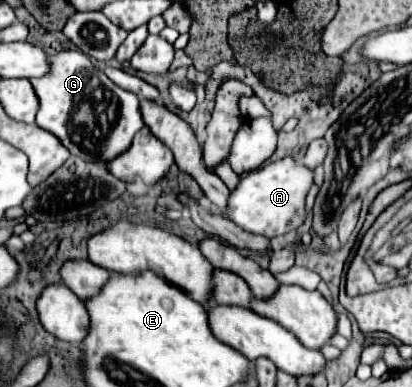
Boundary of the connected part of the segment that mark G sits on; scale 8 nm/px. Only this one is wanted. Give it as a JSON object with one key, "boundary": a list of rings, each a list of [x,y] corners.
{"boundary":[[[61,51],[51,57],[51,71],[41,79],[31,79],[39,97],[37,125],[53,133],[71,155],[97,165],[107,165],[125,149],[141,127],[141,107],[137,95],[117,87],[111,79],[93,67],[81,51]]]}

